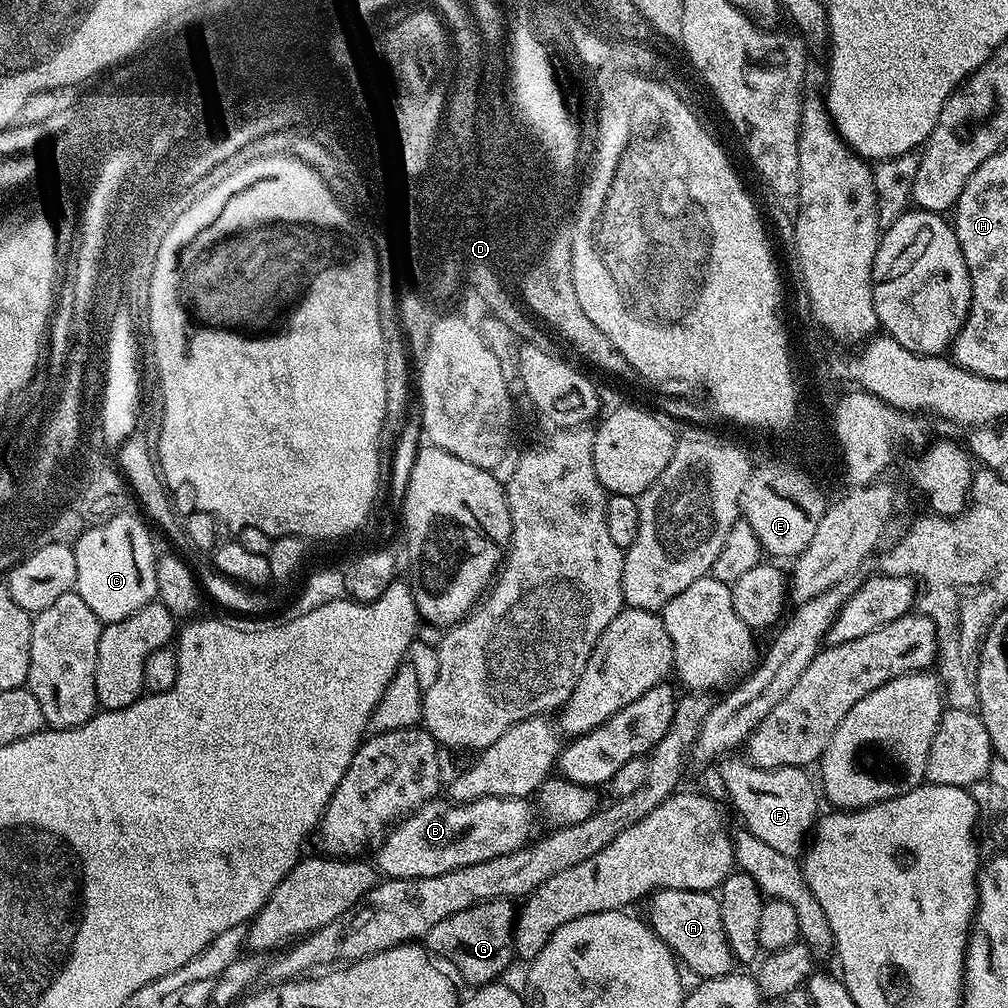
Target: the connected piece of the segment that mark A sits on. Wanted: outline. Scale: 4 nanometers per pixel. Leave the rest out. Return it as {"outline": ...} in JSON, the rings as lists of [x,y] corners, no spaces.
{"outline":[[[661,888],[651,893],[648,902],[647,923],[660,941],[672,949],[677,961],[683,962],[685,967],[697,973],[701,979],[727,976],[733,971],[736,960],[722,927],[719,899],[713,893],[686,891],[681,888]]]}

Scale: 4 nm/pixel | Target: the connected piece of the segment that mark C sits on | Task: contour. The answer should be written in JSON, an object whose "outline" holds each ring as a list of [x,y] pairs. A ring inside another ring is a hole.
{"outline":[[[117,514],[104,523],[85,530],[76,541],[76,575],[75,592],[80,595],[82,602],[94,610],[94,614],[104,624],[119,624],[121,620],[142,610],[147,604],[157,599],[156,595],[156,558],[158,549],[152,545],[152,536],[148,528],[136,516]]]}

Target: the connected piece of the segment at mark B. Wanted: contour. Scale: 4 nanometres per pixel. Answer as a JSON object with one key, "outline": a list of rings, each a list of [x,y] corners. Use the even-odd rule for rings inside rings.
{"outline":[[[487,796],[465,804],[444,798],[429,800],[379,841],[375,867],[394,880],[434,878],[462,866],[474,866],[474,862],[516,852],[529,843],[532,808],[534,812],[533,801],[522,796]]]}

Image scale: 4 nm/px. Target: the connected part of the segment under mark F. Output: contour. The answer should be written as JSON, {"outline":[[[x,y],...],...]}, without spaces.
{"outline":[[[744,758],[727,760],[723,761],[725,764],[720,776],[724,779],[724,788],[728,791],[733,806],[744,815],[744,820],[748,823],[745,824],[747,831],[762,838],[768,846],[774,846],[774,850],[795,857],[805,847],[806,837],[813,831],[818,819],[818,792],[813,779],[811,782],[803,767],[757,768]]]}

